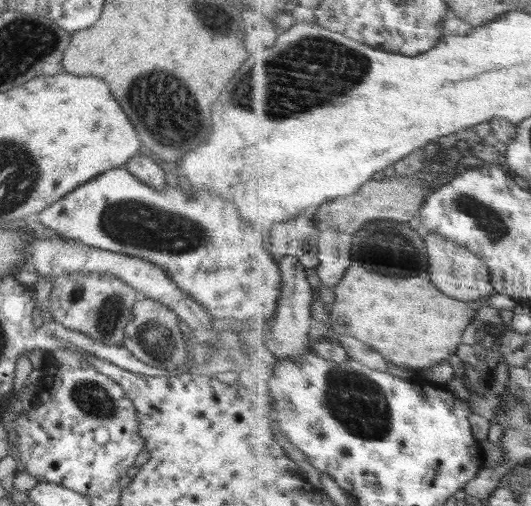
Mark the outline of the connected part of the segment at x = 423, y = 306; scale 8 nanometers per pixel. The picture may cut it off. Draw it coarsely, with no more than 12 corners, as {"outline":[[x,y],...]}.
{"outline":[[352,267],[332,334],[404,370],[457,355],[476,305]]}

